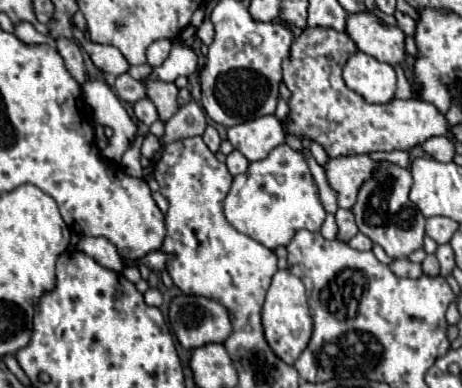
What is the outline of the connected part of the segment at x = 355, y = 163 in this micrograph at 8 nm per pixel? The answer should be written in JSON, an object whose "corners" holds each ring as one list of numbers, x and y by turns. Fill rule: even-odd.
{"corners":[[369,155,329,159,325,165,325,173,329,185,339,193,339,207,351,209,355,205,361,185,369,181,379,169,381,161,373,161]]}

